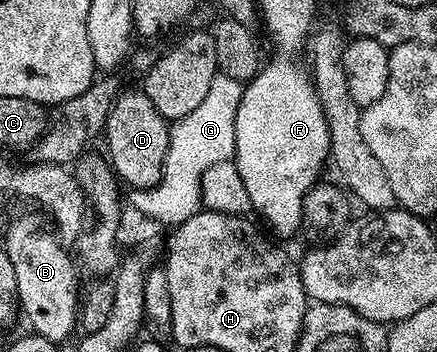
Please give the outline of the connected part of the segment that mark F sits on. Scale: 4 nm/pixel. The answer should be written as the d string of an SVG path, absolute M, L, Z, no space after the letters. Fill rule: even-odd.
M279 62L260 72L243 87L235 121L235 157L241 184L249 192L252 211L260 214L279 234L300 233L303 225L303 201L320 181L323 165L328 165L331 136L319 93L310 73L295 62Z

